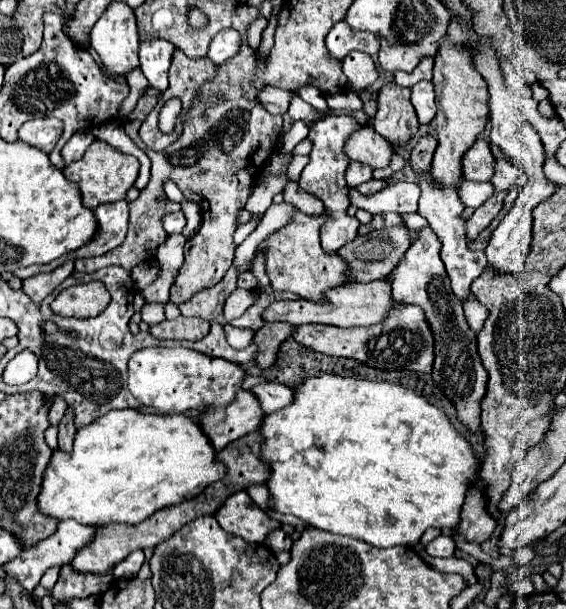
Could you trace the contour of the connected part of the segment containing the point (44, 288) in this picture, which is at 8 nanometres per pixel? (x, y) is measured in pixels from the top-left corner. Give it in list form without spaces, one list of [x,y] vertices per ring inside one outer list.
[[[64,262],[62,266],[58,266],[52,272],[42,272],[36,276],[30,276],[22,282],[22,290],[28,292],[28,296],[34,300],[36,304],[40,304],[54,288],[58,288],[74,270],[74,262]]]

